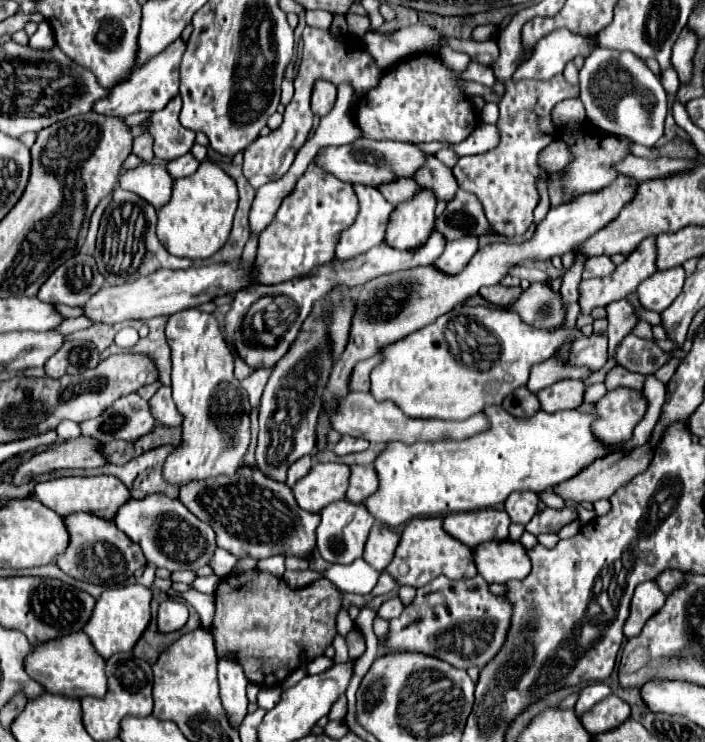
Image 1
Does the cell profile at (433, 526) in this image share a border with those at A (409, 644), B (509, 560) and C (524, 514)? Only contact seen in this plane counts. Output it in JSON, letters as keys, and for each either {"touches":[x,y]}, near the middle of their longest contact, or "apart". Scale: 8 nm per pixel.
{"A":{"touches":[447,578]},"B":{"touches":[474,562]},"C":"apart"}

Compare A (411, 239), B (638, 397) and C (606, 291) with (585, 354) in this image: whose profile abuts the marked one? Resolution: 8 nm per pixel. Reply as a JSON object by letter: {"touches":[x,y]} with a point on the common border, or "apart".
{"A":"apart","B":"apart","C":"apart"}

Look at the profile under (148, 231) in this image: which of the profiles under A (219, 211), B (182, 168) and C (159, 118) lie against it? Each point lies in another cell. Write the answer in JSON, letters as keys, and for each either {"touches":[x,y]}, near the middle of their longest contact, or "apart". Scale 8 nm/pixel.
{"A":{"touches":[164,246]},"B":"apart","C":"apart"}

